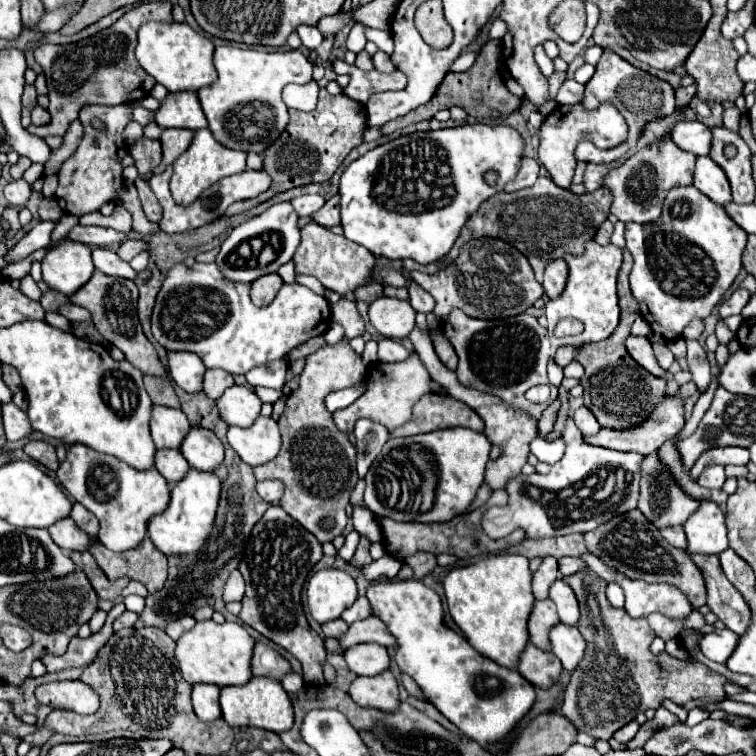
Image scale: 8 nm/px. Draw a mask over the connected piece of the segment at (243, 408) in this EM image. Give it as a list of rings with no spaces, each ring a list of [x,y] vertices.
[[[234,384],[226,388],[220,400],[216,400],[218,412],[230,426],[250,426],[260,416],[260,398],[248,386]]]

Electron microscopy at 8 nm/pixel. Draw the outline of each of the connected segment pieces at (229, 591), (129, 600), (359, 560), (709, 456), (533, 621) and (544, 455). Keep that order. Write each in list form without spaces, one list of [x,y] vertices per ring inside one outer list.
[[[234,570],[226,584],[224,584],[224,602],[240,602],[244,598],[244,578],[240,576],[238,570]]]
[[[126,596],[124,604],[126,604],[126,610],[140,614],[144,610],[145,599],[140,596]]]
[[[366,536],[360,538],[360,544],[358,544],[358,550],[356,550],[356,564],[364,566],[364,564],[370,564],[372,558],[370,558],[370,540]]]
[[[724,446],[724,448],[710,448],[708,452],[704,452],[694,468],[692,468],[692,476],[698,478],[700,472],[710,466],[710,464],[748,464],[748,450],[746,448],[738,448],[738,446]]]
[[[540,600],[534,604],[532,614],[528,618],[528,634],[530,642],[542,650],[550,650],[548,632],[552,626],[556,626],[560,620],[556,616],[556,606],[552,600]]]
[[[536,438],[532,444],[530,444],[530,450],[536,458],[540,458],[540,462],[546,462],[546,464],[556,464],[562,454],[564,454],[564,440],[562,438],[556,438],[552,442],[546,442],[542,438]]]

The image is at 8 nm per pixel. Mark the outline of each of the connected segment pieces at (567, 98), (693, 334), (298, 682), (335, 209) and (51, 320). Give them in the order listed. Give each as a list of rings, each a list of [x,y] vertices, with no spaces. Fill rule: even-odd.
[[[566,80],[558,90],[556,102],[558,104],[578,104],[582,102],[582,96],[584,96],[584,86],[578,84],[576,80]]]
[[[692,320],[686,328],[684,328],[684,338],[694,338],[694,340],[698,340],[700,338],[700,334],[704,332],[704,322],[702,320]]]
[[[290,670],[288,674],[284,674],[284,678],[282,678],[280,682],[282,682],[282,686],[284,686],[284,690],[286,690],[286,692],[298,692],[298,690],[304,686],[302,676],[300,676],[300,674],[296,674],[294,670]]]
[[[338,194],[332,196],[332,198],[324,204],[322,210],[318,210],[318,212],[312,214],[312,220],[314,220],[316,224],[324,226],[324,228],[334,228],[334,226],[338,226],[338,224],[340,224],[340,204],[338,204],[338,202],[340,202],[340,200],[338,200]]]
[[[46,312],[46,318],[44,318],[50,326],[54,326],[54,328],[60,328],[60,330],[70,330],[70,322],[62,316],[62,314],[58,314],[58,312]]]

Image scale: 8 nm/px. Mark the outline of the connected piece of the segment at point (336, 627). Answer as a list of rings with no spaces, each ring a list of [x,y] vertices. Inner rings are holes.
[[[338,618],[338,620],[334,620],[334,622],[328,622],[328,624],[322,626],[322,632],[324,632],[328,638],[340,638],[346,630],[348,630],[348,624],[346,624],[342,618]]]

